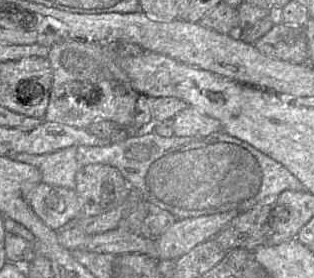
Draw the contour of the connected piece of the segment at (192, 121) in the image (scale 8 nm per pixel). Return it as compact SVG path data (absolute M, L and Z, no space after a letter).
M188 106L177 113L174 120L174 135L178 137L208 136L223 131L219 120Z

